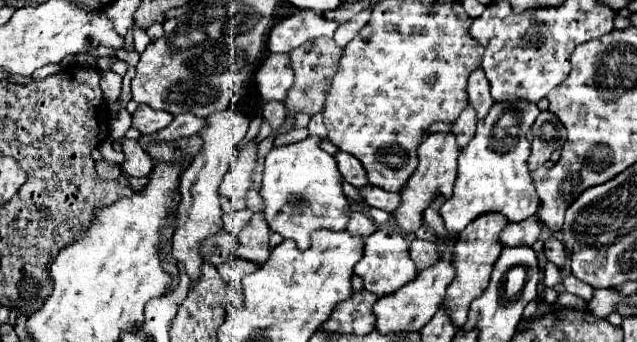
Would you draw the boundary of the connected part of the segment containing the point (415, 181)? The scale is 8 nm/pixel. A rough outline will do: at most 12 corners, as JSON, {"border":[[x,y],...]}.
{"border":[[429,134],[393,214],[415,234],[425,208],[453,194],[457,140]]}

